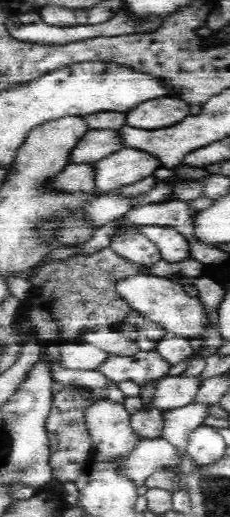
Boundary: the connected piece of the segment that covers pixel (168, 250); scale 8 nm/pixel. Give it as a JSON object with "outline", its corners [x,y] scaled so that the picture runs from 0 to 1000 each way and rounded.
{"outline":[[[530,431],[500,439],[500,449],[548,451],[548,445],[587,441],[596,451],[626,455],[643,466],[661,466],[713,507],[783,507],[783,503],[817,503],[830,499],[822,470],[809,460],[743,437],[643,435],[617,437],[574,431]]]}

